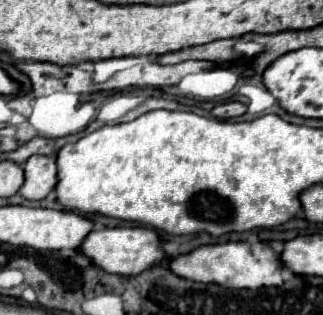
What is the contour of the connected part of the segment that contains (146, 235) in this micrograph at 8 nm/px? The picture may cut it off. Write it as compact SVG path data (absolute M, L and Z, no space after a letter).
M115 227L115 229L91 231L83 241L81 249L97 267L117 275L137 275L145 269L151 269L157 261L165 257L161 237L157 235L155 229L149 227Z

